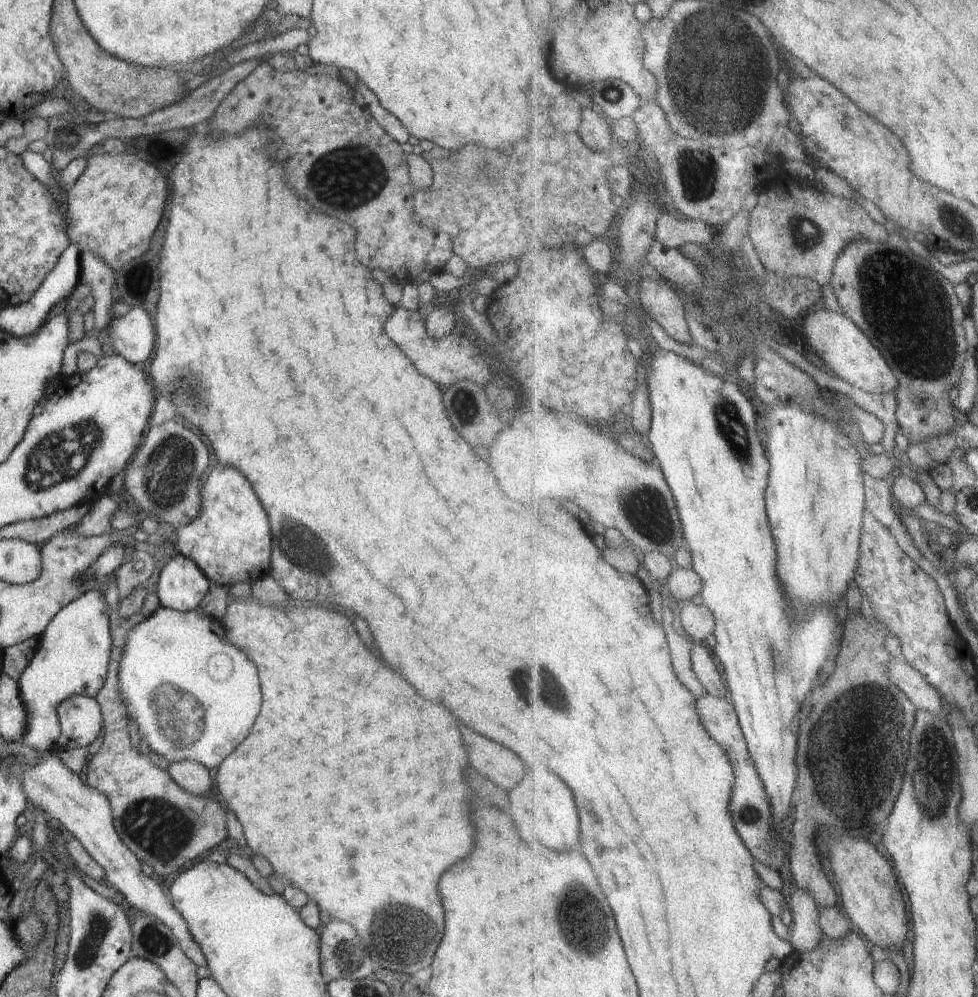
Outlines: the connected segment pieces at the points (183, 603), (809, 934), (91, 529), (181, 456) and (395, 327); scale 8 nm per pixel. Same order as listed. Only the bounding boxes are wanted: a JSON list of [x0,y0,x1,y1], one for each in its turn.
[[156,554,210,614],[789,888,825,952],[75,496,118,538],[123,419,211,537],[386,306,490,389]]

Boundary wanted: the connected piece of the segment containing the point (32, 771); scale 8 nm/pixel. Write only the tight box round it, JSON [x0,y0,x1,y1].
[20,749,208,967]

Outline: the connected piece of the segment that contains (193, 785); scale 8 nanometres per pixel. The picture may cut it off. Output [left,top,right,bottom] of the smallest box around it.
[167,760,212,796]

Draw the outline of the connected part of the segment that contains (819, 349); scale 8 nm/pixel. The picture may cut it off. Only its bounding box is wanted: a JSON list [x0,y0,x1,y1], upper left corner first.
[804,306,900,392]

